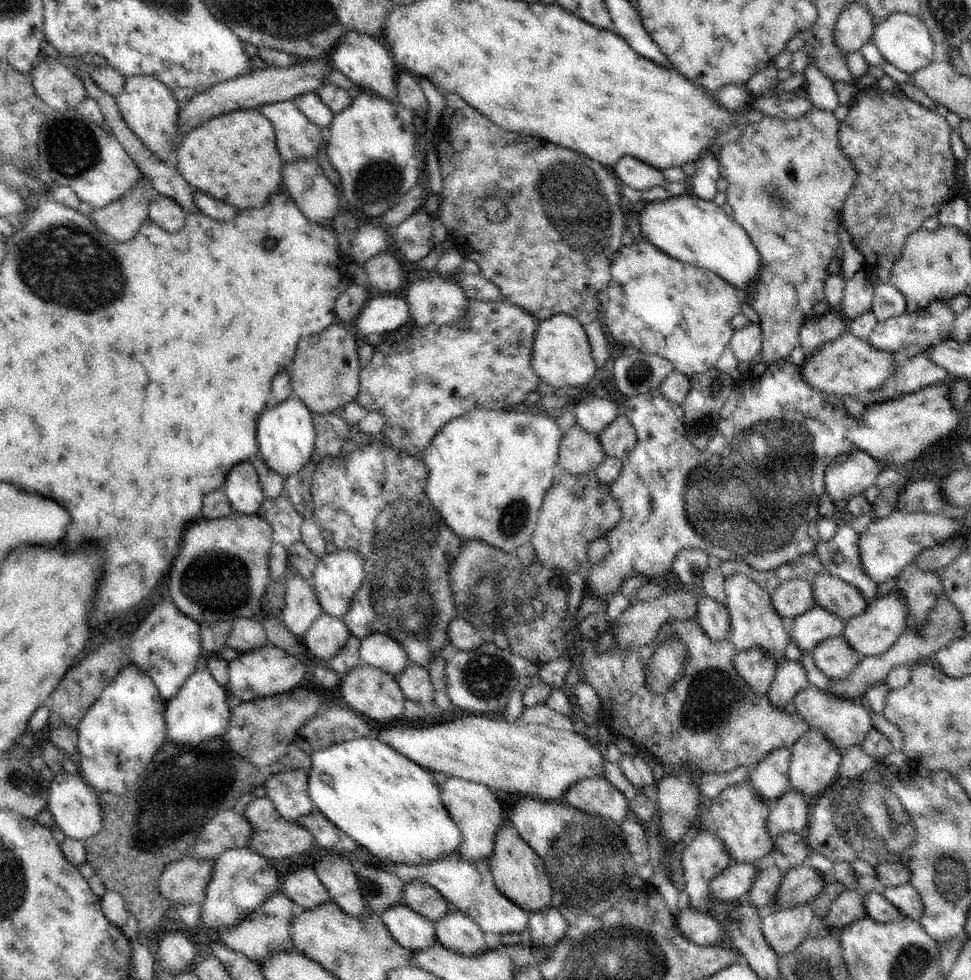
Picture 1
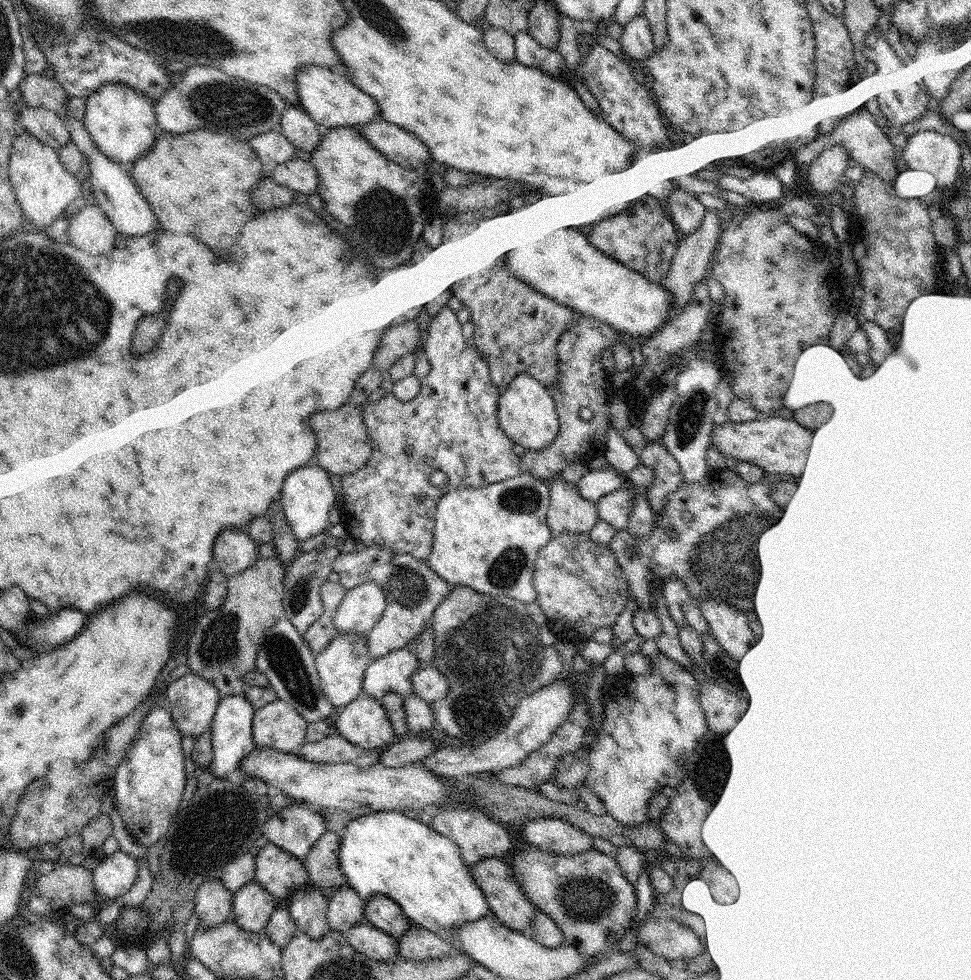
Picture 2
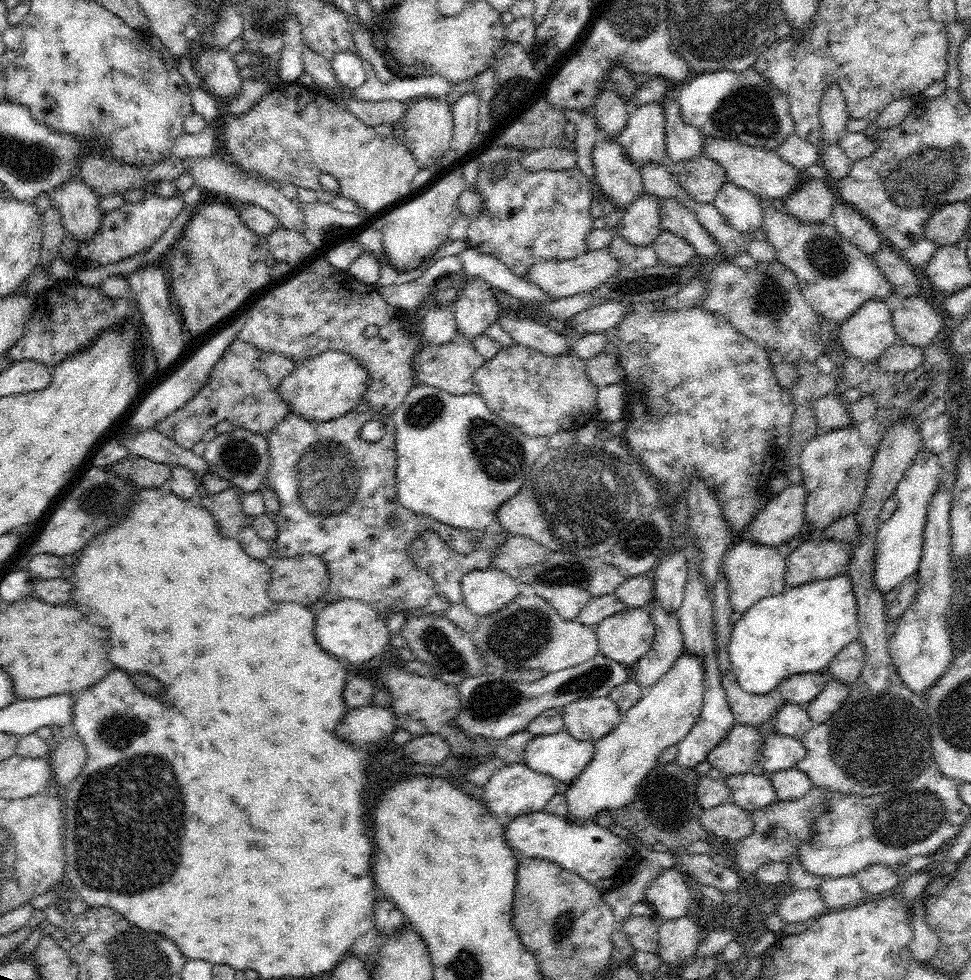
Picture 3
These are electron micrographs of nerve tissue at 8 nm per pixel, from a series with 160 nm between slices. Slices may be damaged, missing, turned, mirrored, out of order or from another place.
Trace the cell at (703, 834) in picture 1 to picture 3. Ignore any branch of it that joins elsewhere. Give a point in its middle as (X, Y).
(865, 335)

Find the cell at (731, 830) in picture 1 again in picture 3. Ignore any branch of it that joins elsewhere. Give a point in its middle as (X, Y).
(835, 273)

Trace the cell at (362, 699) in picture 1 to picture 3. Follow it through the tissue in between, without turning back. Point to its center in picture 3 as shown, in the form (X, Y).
(623, 637)

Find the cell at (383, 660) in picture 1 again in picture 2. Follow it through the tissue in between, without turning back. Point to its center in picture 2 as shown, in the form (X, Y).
(392, 672)

